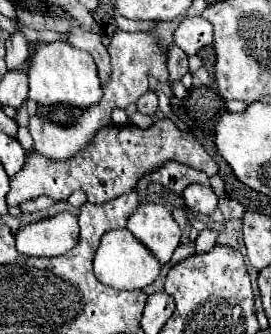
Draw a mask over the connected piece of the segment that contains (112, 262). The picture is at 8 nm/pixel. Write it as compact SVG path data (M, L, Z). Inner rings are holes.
M115 229L109 231L101 237L101 245L95 253L95 261L93 261L93 271L95 277L105 283L107 287L113 289L143 289L147 285L151 285L159 273L161 273L163 263L157 261L157 257L153 257L153 253L149 253L149 249L145 249L145 245L141 245L141 241L137 241L129 229Z

